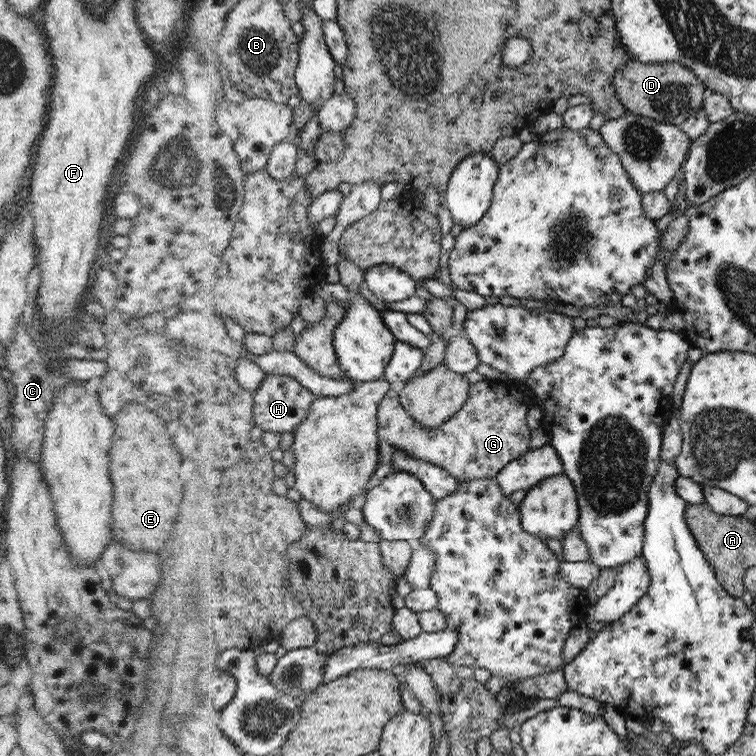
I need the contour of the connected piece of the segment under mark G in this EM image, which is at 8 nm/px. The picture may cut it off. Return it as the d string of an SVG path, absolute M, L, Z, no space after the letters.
M486 378L482 382L470 385L467 402L455 415L452 415L447 423L438 428L425 427L416 420L402 404L401 393L392 389L379 410L379 436L392 447L404 449L404 452L414 455L414 458L420 458L447 469L458 482L495 479L504 467L518 460L530 448L530 428L528 428L526 415L528 404L524 404L524 400L512 400L510 388L504 388L502 382L498 386L498 379Z

